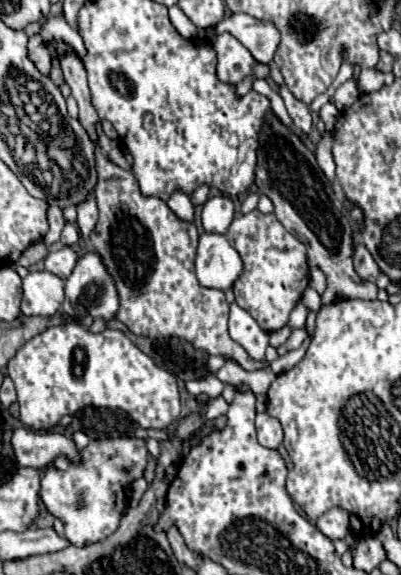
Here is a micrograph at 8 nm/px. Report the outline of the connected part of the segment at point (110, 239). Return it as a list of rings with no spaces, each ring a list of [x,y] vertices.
[[[71,54],[61,60],[65,82],[71,88],[73,98],[79,104],[79,122],[87,130],[95,144],[95,168],[97,168],[97,208],[99,220],[91,232],[89,244],[101,256],[107,272],[115,280],[119,294],[119,310],[115,318],[123,322],[133,334],[149,338],[183,338],[195,348],[205,350],[211,356],[227,356],[241,364],[245,370],[267,368],[267,360],[251,360],[251,356],[237,346],[227,332],[229,304],[225,292],[217,288],[205,288],[199,284],[193,272],[193,260],[197,252],[197,228],[193,222],[181,220],[161,198],[143,196],[137,178],[123,168],[117,168],[97,144],[95,126],[99,116],[91,104],[87,74],[81,60]]]

